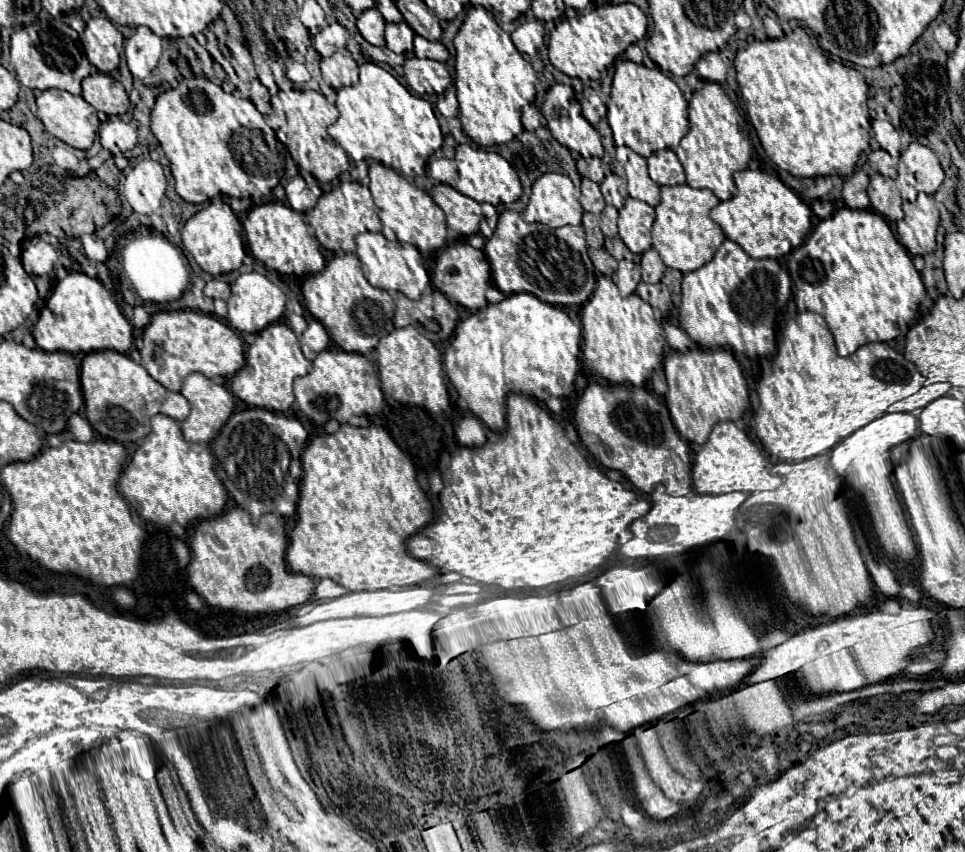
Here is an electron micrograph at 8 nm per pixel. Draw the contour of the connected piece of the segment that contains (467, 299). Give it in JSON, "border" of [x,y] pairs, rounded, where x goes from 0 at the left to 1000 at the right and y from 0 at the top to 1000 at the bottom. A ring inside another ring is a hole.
{"border":[[[474,284],[463,289],[459,298],[453,303],[453,312],[447,324],[447,331],[455,343],[459,343],[467,354],[474,354],[476,359],[482,359],[486,364],[498,364],[507,357],[503,350],[507,329],[509,329],[509,315],[503,296],[488,291],[484,284]]]}

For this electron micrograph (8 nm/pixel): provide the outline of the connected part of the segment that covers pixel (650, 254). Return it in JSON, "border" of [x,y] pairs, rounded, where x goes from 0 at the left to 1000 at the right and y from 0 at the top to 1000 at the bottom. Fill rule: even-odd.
{"border":[[[679,293],[666,296],[666,300],[664,300],[664,324],[666,324],[666,331],[681,333],[687,326],[689,315],[691,312],[687,310],[687,305],[683,303],[683,298]]]}

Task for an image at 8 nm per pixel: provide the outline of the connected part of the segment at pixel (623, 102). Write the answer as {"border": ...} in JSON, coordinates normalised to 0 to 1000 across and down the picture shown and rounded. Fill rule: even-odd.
{"border":[[[644,70],[637,75],[633,120],[629,122],[629,143],[635,153],[639,171],[650,171],[662,183],[673,185],[681,176],[699,176],[704,171],[704,164],[714,153],[712,120],[704,101],[685,82]]]}

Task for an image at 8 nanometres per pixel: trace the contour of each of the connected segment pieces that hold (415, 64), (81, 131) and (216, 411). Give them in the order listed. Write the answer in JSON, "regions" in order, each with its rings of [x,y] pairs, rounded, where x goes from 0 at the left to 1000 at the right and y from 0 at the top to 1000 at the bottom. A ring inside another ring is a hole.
{"regions":[[[[422,68],[418,75],[422,99],[436,113],[459,110],[463,101],[467,101],[467,89],[461,75],[451,70],[436,70],[436,68]]],[[[57,103],[40,110],[40,115],[38,115],[38,138],[47,146],[51,157],[55,157],[57,162],[61,162],[67,169],[82,174],[82,176],[92,176],[96,171],[96,164],[98,164],[101,150],[103,150],[101,129],[96,124],[90,124],[90,120],[86,120],[84,113],[76,113],[67,106],[57,106]]],[[[196,439],[192,444],[192,451],[188,455],[188,462],[198,474],[198,486],[188,495],[188,507],[190,507],[192,516],[194,519],[204,519],[204,521],[210,521],[210,519],[217,521],[227,509],[227,505],[237,493],[237,488],[241,486],[241,479],[244,479],[241,462],[235,460],[231,453],[223,451],[221,446],[217,446],[210,439]]]]}

